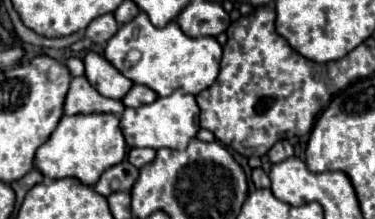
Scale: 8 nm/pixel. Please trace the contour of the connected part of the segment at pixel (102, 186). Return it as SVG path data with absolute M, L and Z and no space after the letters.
M123 159L121 163L109 167L99 177L99 181L93 185L93 189L97 189L97 193L101 193L103 197L107 197L115 191L131 191L137 175L139 175L137 167L133 167L127 159Z

